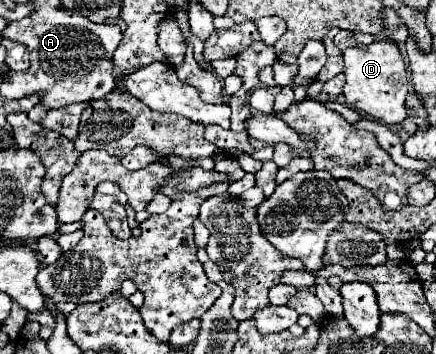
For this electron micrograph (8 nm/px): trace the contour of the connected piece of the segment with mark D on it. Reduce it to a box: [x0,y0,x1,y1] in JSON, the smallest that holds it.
[343,39,409,123]

